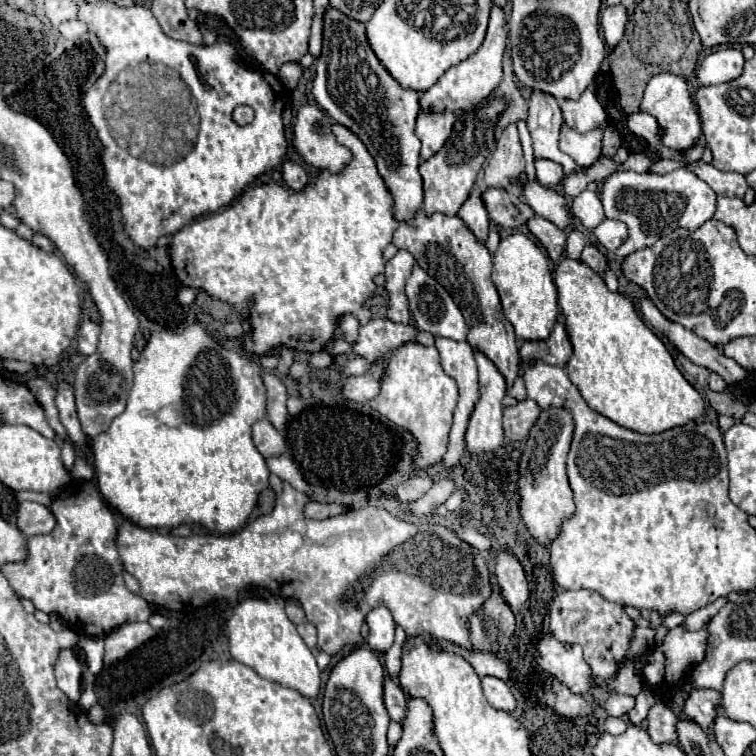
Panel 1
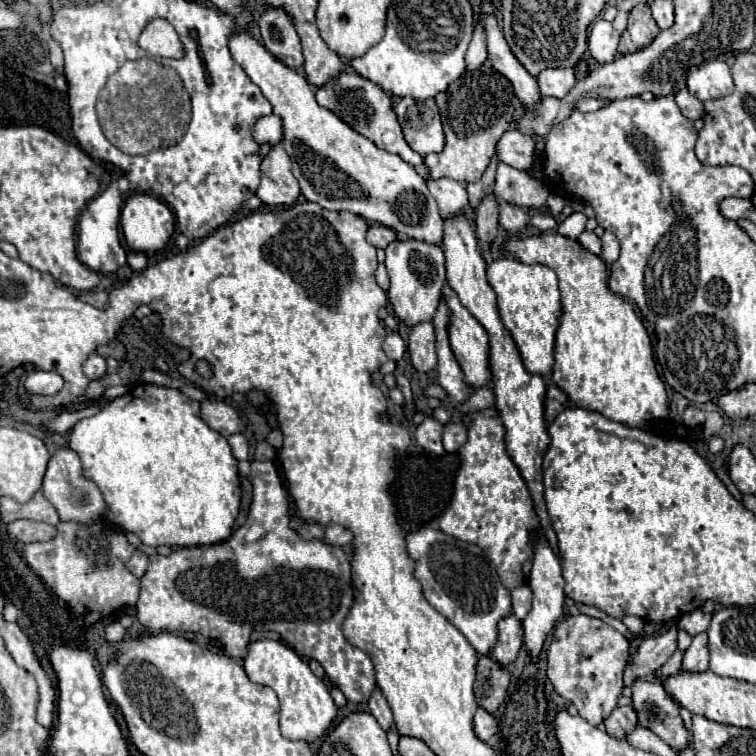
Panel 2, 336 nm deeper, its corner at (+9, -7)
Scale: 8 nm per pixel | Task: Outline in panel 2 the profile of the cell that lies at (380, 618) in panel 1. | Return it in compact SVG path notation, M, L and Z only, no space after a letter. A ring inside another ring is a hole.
M375 689L369 699L369 713L373 713L373 717L377 719L381 729L385 729L385 733L389 733L389 729L393 727L393 713L379 689Z

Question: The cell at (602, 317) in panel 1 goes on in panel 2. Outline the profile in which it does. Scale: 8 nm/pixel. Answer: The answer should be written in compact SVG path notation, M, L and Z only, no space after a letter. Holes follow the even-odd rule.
M541 233L541 235L525 235L525 237L513 235L505 239L503 247L505 251L513 253L521 263L547 265L559 277L563 315L559 319L559 329L557 329L553 381L569 395L571 403L581 409L597 411L603 417L629 427L641 427L649 419L665 419L669 409L667 391L655 369L651 339L647 335L643 321L635 313L635 307L609 289L607 265L601 261L601 257L583 249L577 239L569 239L559 233Z

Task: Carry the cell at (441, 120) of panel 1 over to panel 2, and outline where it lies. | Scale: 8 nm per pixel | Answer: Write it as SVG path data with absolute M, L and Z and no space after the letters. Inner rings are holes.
M401 97L395 101L395 113L405 141L413 151L425 157L429 153L439 153L445 147L441 115L433 97L425 101Z

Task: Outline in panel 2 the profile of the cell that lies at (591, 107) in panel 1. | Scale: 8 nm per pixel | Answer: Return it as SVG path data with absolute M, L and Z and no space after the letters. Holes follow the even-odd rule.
M543 69L537 75L537 85L541 97L565 97L575 85L573 69Z

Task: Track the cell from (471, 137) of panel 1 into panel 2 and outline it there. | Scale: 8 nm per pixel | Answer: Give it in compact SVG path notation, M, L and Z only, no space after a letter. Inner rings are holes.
M485 61L475 71L465 71L457 81L453 81L447 91L437 93L437 107L441 111L441 121L445 129L445 149L441 153L431 153L425 157L425 165L433 179L449 177L461 183L477 181L491 157L495 155L497 139L511 127L517 111L517 97L513 85L507 77Z

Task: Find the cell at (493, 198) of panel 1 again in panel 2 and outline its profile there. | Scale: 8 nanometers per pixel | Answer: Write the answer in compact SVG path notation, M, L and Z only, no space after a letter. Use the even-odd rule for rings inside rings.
M425 175L425 183L427 183L427 189L431 191L431 195L437 199L443 219L465 211L467 193L461 183L457 183L453 179L431 179L427 175Z

